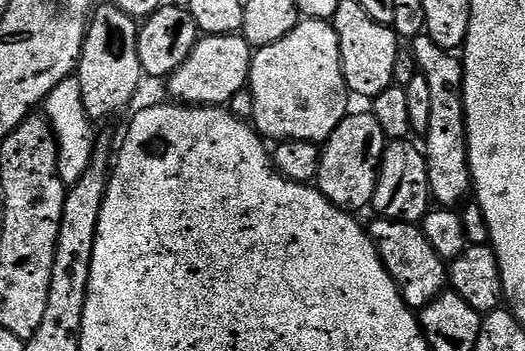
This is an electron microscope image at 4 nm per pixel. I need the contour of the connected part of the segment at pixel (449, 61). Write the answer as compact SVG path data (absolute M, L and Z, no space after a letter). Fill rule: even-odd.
M426 34L413 42L418 71L429 82L430 105L425 155L431 198L436 205L458 209L472 195L471 163L467 157L467 122L463 110L463 62L454 51L437 46Z

